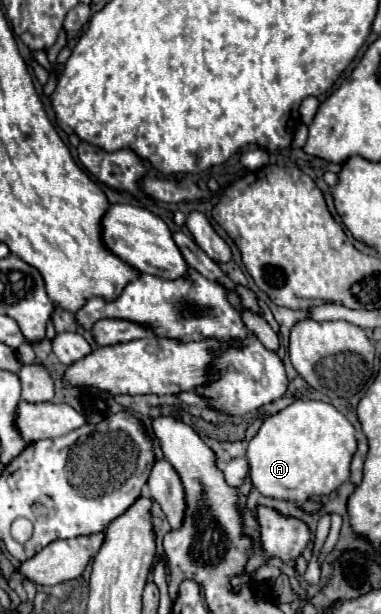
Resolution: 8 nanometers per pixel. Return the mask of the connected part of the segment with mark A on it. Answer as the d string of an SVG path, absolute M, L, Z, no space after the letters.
M294 400L278 414L268 416L262 428L258 430L258 434L252 438L246 454L250 464L250 478L254 488L258 488L262 496L272 496L272 498L282 498L282 500L292 500L302 504L310 496L330 494L332 490L348 482L350 460L356 452L356 446L358 442L354 436L354 426L332 404L320 400Z

